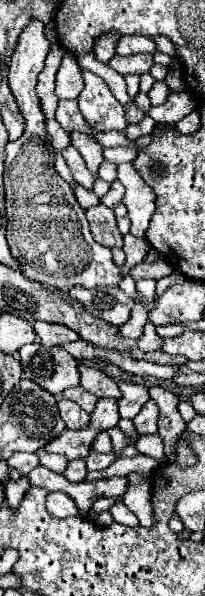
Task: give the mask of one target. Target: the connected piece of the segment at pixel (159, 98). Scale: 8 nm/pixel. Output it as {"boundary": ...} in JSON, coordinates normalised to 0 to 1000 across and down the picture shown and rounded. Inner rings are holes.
{"boundary":[[[756,139],[746,149],[717,156],[727,166],[737,166],[737,180],[766,180],[766,176],[795,176],[824,163],[824,149],[805,139]]]}

